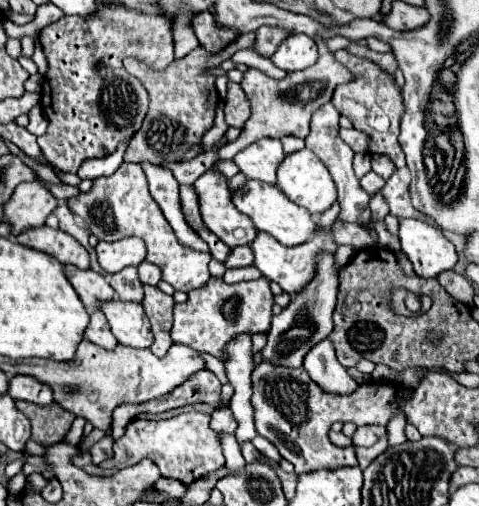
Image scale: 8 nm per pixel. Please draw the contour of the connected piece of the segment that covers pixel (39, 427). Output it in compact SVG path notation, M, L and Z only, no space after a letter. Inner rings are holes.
M18 399L16 407L24 415L28 415L30 425L32 425L32 439L36 439L44 445L54 445L54 443L62 441L76 417L74 413L64 411L58 403L34 405L30 401Z

